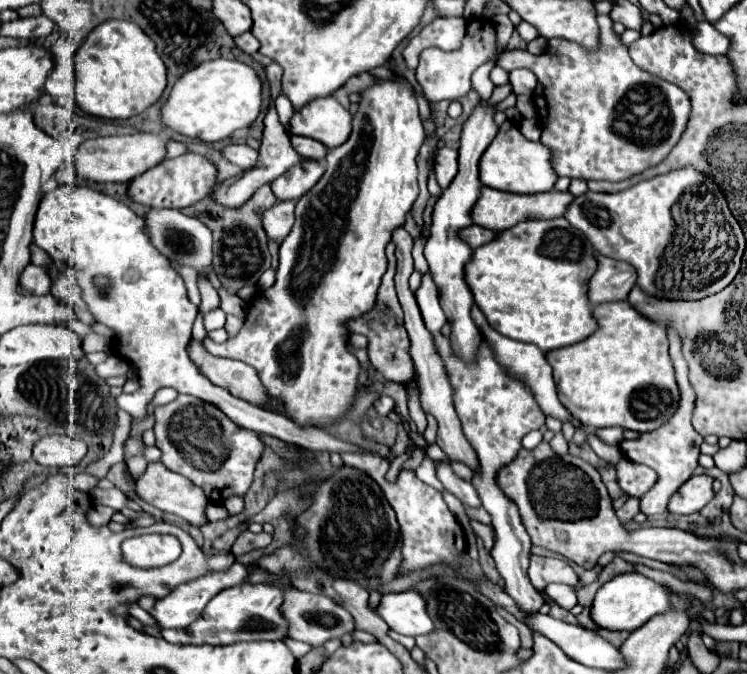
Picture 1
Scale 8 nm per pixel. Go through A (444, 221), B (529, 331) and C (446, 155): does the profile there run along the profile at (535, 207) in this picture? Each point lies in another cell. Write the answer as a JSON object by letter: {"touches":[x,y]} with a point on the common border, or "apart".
{"A":{"touches":[475,206]},"B":{"touches":[531,219]},"C":"apart"}

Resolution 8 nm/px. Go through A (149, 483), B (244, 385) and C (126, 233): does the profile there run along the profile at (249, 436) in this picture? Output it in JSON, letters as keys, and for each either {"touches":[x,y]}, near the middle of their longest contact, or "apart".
{"A":{"touches":[185,477]},"B":"apart","C":{"touches":[220,411]}}

